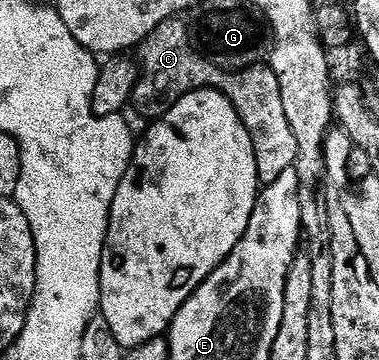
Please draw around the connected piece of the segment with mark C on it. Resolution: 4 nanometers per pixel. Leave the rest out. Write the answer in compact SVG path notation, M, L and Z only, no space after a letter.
M179 17L162 21L143 42L141 52L143 59L141 58L141 72L133 94L133 105L148 119L163 117L188 91L196 87L220 89L235 104L236 111L255 141L260 186L277 183L277 179L281 179L281 175L285 175L285 171L292 169L298 162L297 135L293 133L293 127L289 125L289 118L285 115L281 83L270 67L224 71L214 63L203 65L191 42L191 33Z

